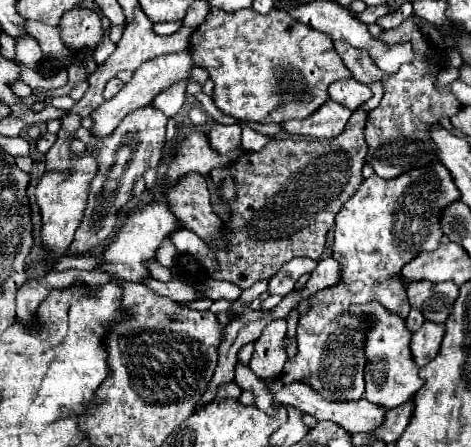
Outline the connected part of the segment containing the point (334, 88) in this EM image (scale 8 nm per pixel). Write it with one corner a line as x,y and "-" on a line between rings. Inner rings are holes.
344,79
332,83
328,87
328,95
332,101
348,107
350,111
356,111
372,97
372,91
368,89
368,85
362,85
356,79

